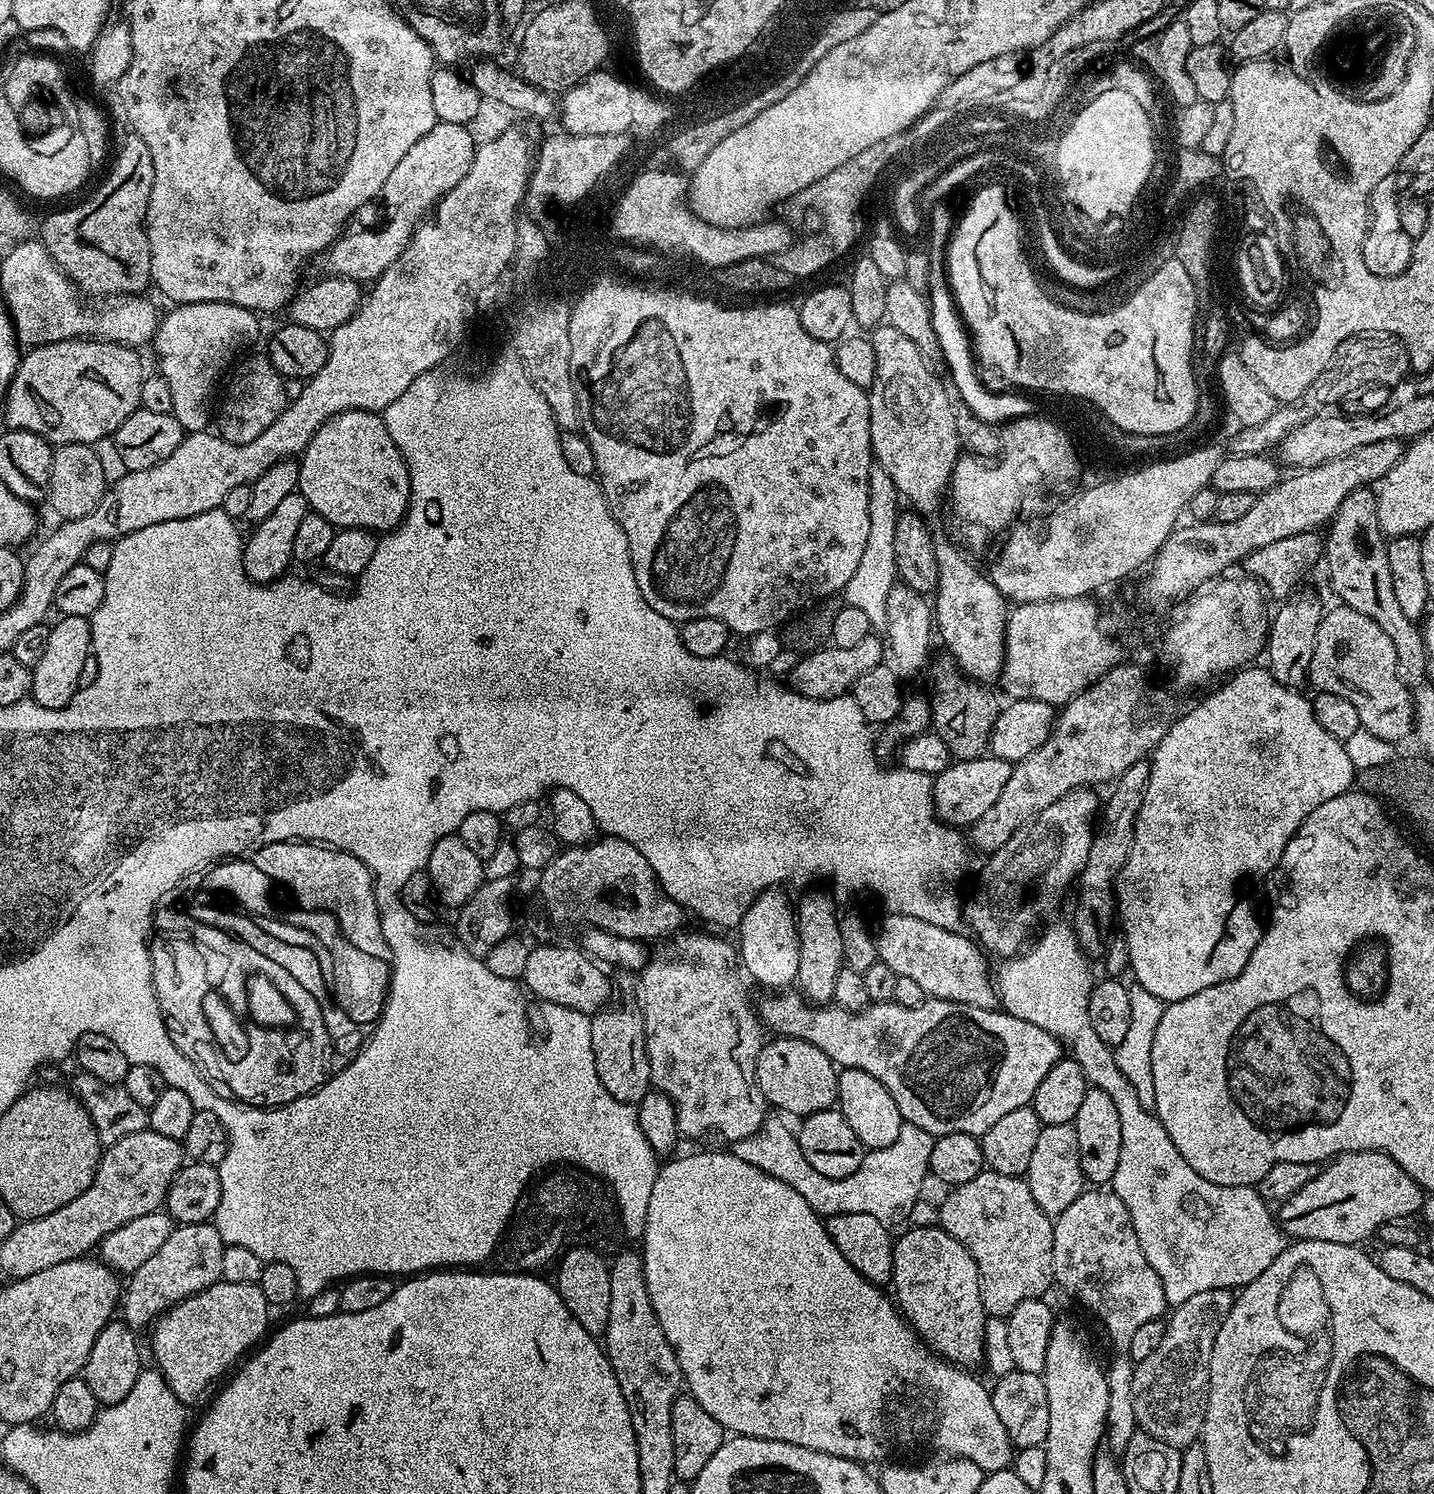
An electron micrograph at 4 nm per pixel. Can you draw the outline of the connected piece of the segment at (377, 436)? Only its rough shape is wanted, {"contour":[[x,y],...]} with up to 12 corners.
{"contour":[[334,414],[298,463],[333,528],[404,521],[412,479],[383,415]]}

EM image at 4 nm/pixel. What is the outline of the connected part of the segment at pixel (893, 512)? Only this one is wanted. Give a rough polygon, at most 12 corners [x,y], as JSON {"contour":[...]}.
{"contour":[[870,466],[870,531],[842,593],[873,629],[885,627],[896,583],[897,487]]}

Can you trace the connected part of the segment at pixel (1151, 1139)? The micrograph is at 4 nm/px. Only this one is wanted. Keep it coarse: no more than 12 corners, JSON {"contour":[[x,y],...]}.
{"contour":[[1071,927],[994,976],[1122,1122],[1110,1188],[1169,1305],[1254,1282],[1286,1246],[1255,1187],[1194,1174],[1090,1026]]}

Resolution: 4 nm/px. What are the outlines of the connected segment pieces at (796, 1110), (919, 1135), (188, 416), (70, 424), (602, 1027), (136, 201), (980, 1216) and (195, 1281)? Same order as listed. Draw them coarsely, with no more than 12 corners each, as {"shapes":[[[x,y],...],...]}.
{"shapes":[[[776,1036],[756,1063],[765,1101],[795,1118],[837,1103],[837,1065]],[[772,1118],[730,1151],[786,1182],[821,1218],[907,1221],[936,1137],[906,1122],[846,1178],[806,1162]],[[230,302],[177,304],[154,337],[185,433],[214,420],[229,365],[261,317]],[[109,340],[29,347],[8,428],[109,439],[140,408],[141,353]],[[635,1007],[591,1017],[602,1086],[635,1106],[652,1088]],[[134,134],[38,239],[77,286],[149,287],[154,158]],[[991,1170],[939,1201],[984,1311],[1053,1287],[1053,1217]],[[215,1223],[173,1227],[127,1277],[122,1319],[147,1329],[220,1280]]]}

